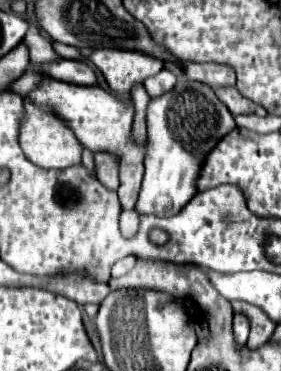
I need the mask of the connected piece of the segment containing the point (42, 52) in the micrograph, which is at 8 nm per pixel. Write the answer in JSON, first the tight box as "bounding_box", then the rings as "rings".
{"bounding_box":[24,18,58,64],"rings":[[[26,18],[30,28],[28,28],[28,34],[24,38],[24,44],[28,46],[28,52],[30,52],[30,58],[32,58],[32,64],[46,64],[46,62],[52,62],[54,58],[58,60],[58,56],[54,54],[50,42],[38,32],[38,28],[30,22],[30,18]]]}

